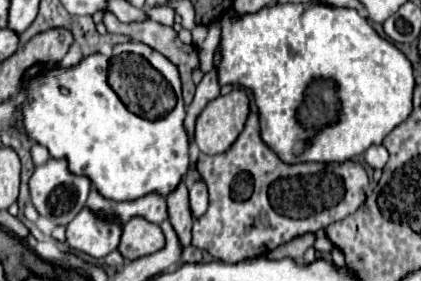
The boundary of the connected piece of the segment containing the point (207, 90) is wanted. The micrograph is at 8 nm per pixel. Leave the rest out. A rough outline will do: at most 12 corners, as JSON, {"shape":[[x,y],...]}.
{"shape":[[220,49],[214,53],[214,67],[198,83],[194,101],[186,111],[188,135],[206,103],[220,95],[218,67]]}

